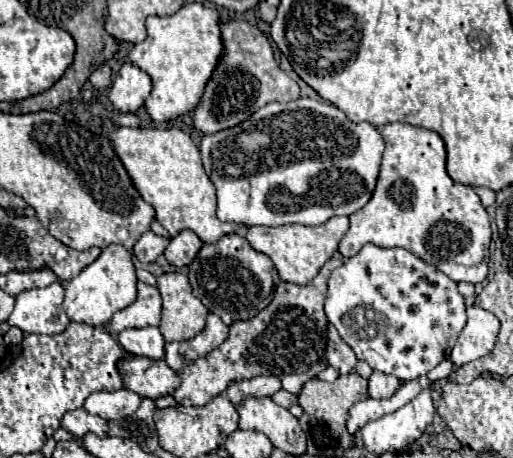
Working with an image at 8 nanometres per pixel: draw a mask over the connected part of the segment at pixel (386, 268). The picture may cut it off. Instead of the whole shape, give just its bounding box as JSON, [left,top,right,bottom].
[324,244,464,382]

